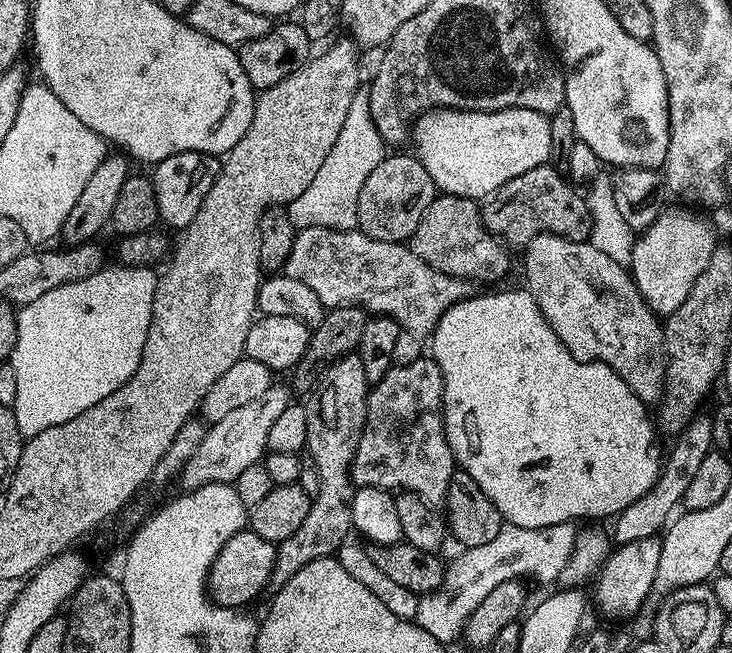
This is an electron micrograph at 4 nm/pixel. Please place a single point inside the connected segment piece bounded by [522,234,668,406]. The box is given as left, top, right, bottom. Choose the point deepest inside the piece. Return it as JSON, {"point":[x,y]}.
{"point":[593,304]}

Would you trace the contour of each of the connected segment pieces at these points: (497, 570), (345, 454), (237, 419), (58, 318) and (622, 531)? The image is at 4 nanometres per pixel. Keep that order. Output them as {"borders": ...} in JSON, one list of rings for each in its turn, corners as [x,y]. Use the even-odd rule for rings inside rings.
{"borders":[[[[505,523],[498,530],[498,535],[491,543],[496,547],[492,556],[487,554],[476,555],[476,592],[478,598],[486,598],[494,586],[502,586],[504,582],[520,580],[524,576],[533,576],[540,584],[556,584],[562,570],[569,562],[571,551],[578,528],[575,523],[555,524],[545,528],[527,528]]],[[[359,355],[344,356],[334,360],[321,371],[314,391],[306,400],[306,452],[311,463],[316,464],[321,485],[312,497],[310,514],[302,526],[276,545],[276,561],[270,581],[273,589],[281,588],[302,566],[315,560],[335,557],[349,539],[352,526],[352,463],[368,413],[370,385],[366,370],[362,370]]],[[[274,382],[262,394],[262,398],[254,398],[254,402],[249,402],[247,406],[241,406],[231,414],[226,414],[218,423],[211,425],[205,431],[202,442],[198,450],[190,458],[190,462],[182,473],[184,488],[191,490],[194,488],[205,488],[207,484],[230,484],[235,485],[238,474],[246,470],[249,466],[261,463],[268,452],[268,439],[270,429],[274,422],[286,410],[290,402],[290,396],[280,382]]],[[[106,266],[92,279],[72,284],[72,292],[46,290],[42,298],[23,305],[16,314],[16,344],[10,363],[18,374],[18,398],[14,411],[18,430],[25,438],[42,434],[50,426],[62,426],[70,418],[78,418],[90,406],[102,402],[104,396],[114,394],[138,370],[142,350],[152,321],[154,294],[160,281],[152,266]]],[[[697,414],[691,422],[675,437],[676,445],[667,449],[666,459],[662,464],[662,471],[654,486],[638,498],[638,502],[630,502],[626,510],[622,510],[615,517],[613,528],[610,528],[610,536],[617,545],[632,543],[636,539],[650,539],[659,537],[665,531],[666,523],[673,519],[674,513],[681,507],[686,489],[690,481],[698,474],[702,458],[706,458],[708,452],[713,451],[712,446],[712,418],[708,414]]]]}

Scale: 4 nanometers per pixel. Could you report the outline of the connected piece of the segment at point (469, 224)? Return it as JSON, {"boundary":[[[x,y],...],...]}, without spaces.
{"boundary":[[[437,195],[436,200],[430,202],[430,210],[422,214],[422,222],[418,222],[418,230],[414,230],[410,247],[426,266],[459,280],[477,280],[480,284],[488,284],[484,286],[492,286],[508,272],[509,245],[486,227],[481,205],[470,198]]]}

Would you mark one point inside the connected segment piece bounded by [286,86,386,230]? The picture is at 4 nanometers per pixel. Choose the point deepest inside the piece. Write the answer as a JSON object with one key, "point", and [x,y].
{"point":[331,201]}

